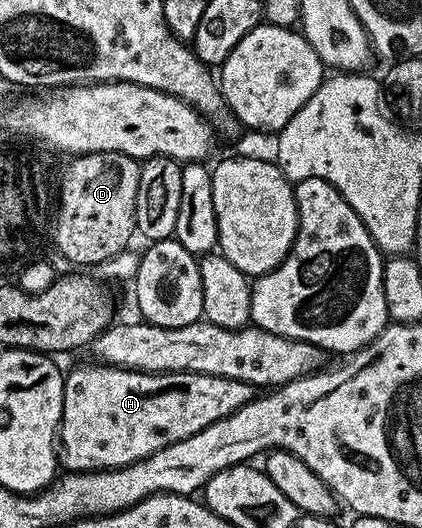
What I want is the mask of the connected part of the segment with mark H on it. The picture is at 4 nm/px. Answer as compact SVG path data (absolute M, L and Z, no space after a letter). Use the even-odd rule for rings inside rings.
M91 361L85 367L76 367L70 370L64 377L64 400L62 401L62 417L60 418L60 429L58 432L58 463L65 472L83 473L85 471L103 471L105 469L115 469L118 467L129 467L131 463L137 463L139 459L144 459L148 455L158 453L164 447L169 447L172 443L182 441L190 437L195 431L206 429L214 421L224 419L227 415L232 415L242 405L246 405L254 398L254 387L242 380L224 379L221 376L204 375L201 372L192 371L165 371L163 373L153 373L150 371L125 370L122 367L109 367L101 365L99 362Z

